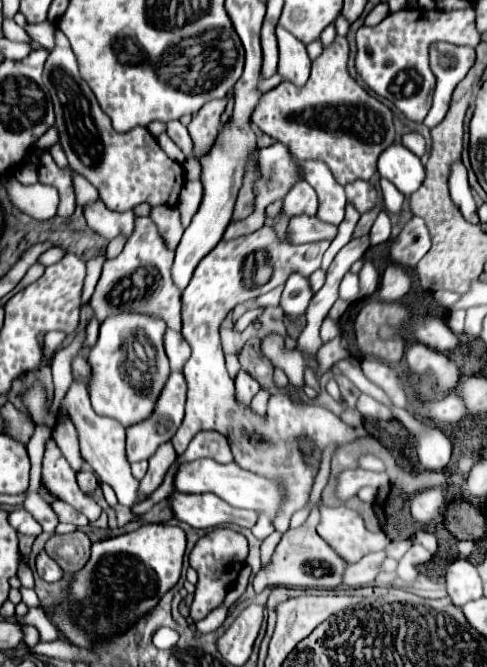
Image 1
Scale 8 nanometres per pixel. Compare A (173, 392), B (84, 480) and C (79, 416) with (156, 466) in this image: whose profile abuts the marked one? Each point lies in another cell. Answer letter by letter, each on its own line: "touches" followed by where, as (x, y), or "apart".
A: touches (157, 448)
B: apart
C: touches (139, 489)

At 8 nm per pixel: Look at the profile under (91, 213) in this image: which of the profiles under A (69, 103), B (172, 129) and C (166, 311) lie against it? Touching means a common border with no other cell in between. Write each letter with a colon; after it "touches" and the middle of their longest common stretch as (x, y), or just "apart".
A: touches (112, 209)
B: apart
C: touches (134, 230)

